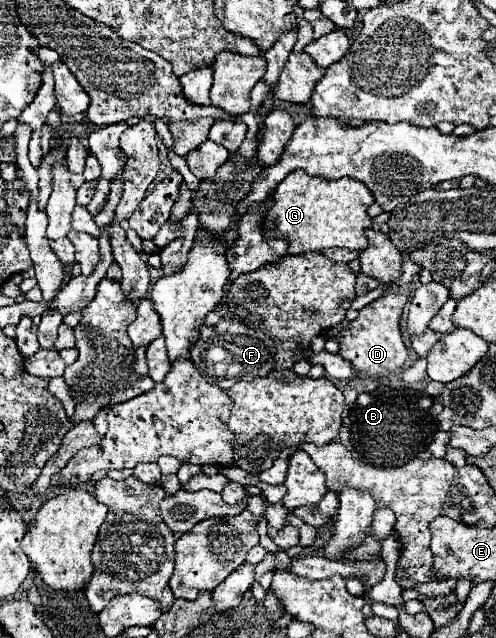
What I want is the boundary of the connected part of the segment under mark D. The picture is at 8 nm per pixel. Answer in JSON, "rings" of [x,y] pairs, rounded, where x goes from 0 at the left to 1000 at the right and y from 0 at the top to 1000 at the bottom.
{"rings":[[[778,459],[774,466],[758,469],[754,475],[738,478],[722,500],[702,506],[698,522],[685,528],[685,550],[698,566],[714,572],[718,585],[730,585],[738,591],[774,591],[774,588],[798,588],[810,582],[810,575],[823,566],[823,547],[810,534],[806,522],[806,494],[819,478],[823,466],[806,459]]]}

